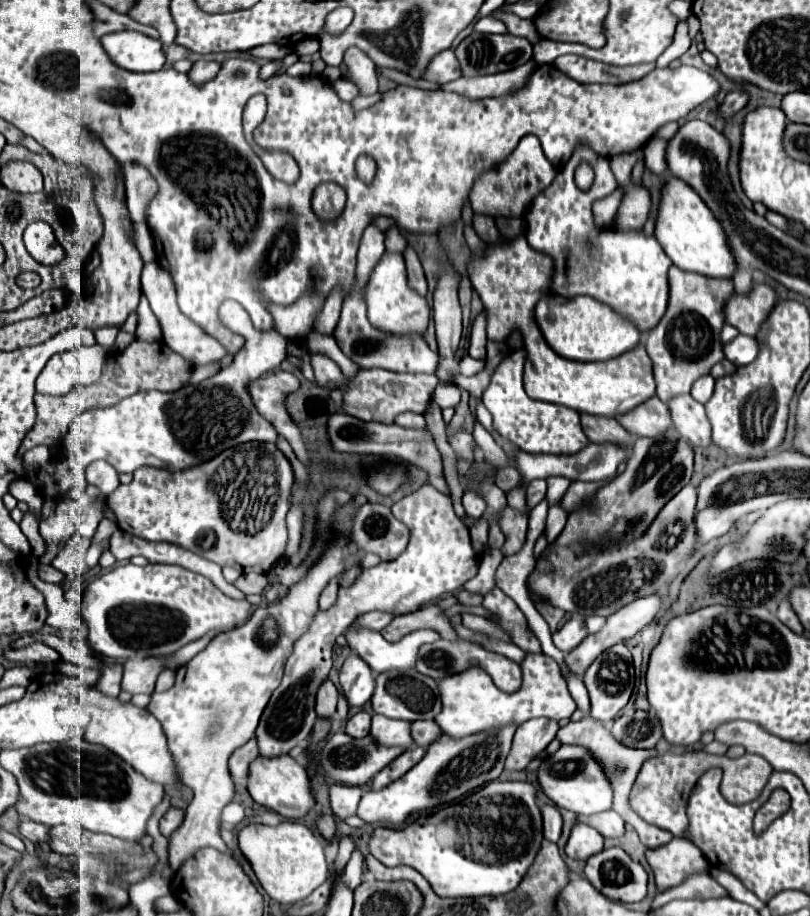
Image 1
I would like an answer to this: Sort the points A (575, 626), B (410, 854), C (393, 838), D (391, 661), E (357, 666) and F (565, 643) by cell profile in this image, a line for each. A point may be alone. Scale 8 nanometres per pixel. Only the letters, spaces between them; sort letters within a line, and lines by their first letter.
A F
B C
D
E

